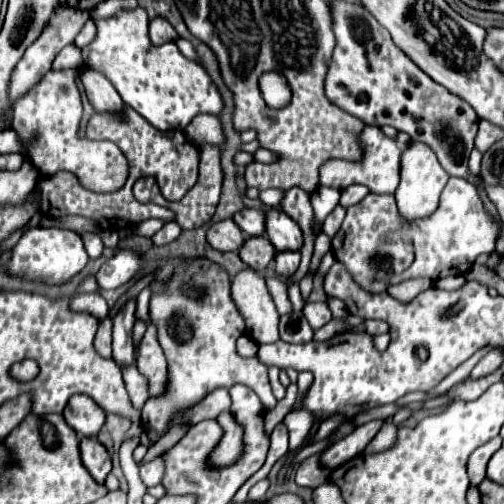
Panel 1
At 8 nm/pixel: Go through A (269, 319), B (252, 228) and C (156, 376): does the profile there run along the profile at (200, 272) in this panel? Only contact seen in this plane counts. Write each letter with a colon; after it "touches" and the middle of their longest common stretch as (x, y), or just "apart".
A: touches (237, 307)
B: apart
C: touches (164, 357)

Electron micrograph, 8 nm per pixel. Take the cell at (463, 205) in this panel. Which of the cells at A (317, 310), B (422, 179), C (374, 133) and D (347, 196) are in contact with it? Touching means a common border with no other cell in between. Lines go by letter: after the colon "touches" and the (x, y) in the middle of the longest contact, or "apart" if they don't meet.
A: apart
B: touches (422, 218)
C: touches (381, 193)
D: touches (357, 201)

